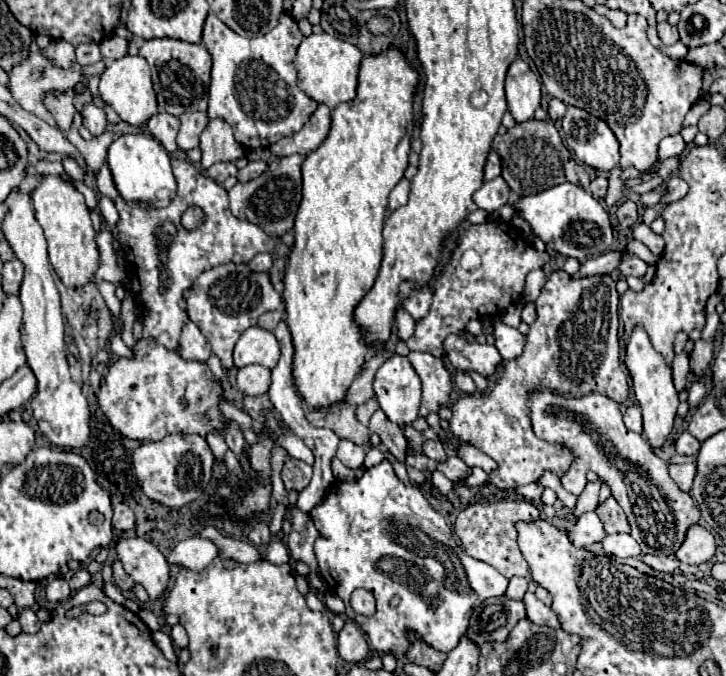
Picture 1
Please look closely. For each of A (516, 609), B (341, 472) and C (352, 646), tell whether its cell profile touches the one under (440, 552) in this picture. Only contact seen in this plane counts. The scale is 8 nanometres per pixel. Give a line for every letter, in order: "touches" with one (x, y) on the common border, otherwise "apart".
A: touches (477, 606)
B: touches (351, 481)
C: touches (361, 629)

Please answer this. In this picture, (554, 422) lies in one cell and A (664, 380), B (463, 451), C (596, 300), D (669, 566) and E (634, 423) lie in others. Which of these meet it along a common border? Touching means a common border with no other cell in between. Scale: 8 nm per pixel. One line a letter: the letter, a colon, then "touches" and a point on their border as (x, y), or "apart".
A: touches (647, 442)
B: apart
C: touches (564, 398)
D: touches (658, 553)
E: touches (627, 427)

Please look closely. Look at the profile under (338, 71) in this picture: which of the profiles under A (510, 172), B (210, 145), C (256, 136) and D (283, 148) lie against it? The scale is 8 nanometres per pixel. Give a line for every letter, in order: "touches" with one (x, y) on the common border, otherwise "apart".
A: apart
B: apart
C: touches (297, 75)
D: touches (326, 105)

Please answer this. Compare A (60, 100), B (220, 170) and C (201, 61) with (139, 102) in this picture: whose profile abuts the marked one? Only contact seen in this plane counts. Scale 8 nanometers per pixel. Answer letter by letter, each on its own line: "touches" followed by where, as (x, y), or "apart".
A: apart
B: apart
C: touches (151, 80)

